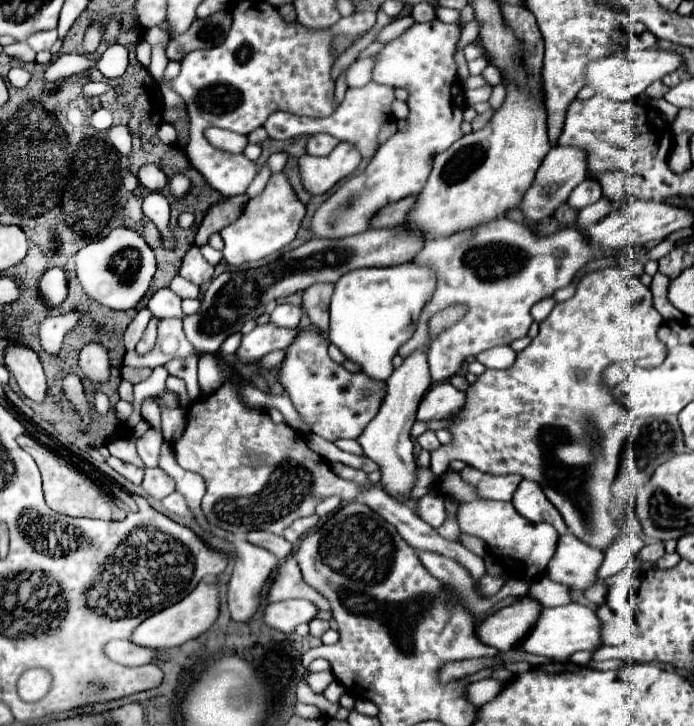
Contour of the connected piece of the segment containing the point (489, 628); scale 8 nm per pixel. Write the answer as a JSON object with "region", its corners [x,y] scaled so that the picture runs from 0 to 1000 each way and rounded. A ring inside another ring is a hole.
{"region":[[[758,821],[746,829],[741,829],[738,835],[729,835],[706,848],[700,848],[695,857],[686,860],[683,873],[695,887],[720,887],[712,890],[720,898],[735,895],[741,890],[749,887],[749,882],[755,879],[755,873],[761,871],[761,862],[767,862],[767,857],[772,857],[772,846],[778,843],[778,832]]]}

